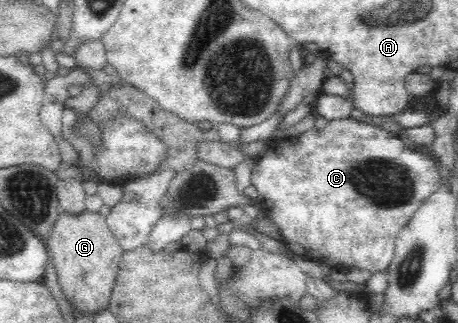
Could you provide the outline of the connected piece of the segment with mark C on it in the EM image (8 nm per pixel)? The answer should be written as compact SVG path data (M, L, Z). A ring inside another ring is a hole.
M346 118L337 120L327 120L323 128L311 128L310 130L296 136L284 137L277 141L269 142L269 148L262 155L254 160L251 183L258 192L258 202L260 209L265 216L273 219L279 228L279 235L293 253L313 260L320 260L330 267L337 269L350 269L357 267L370 271L370 273L380 273L390 265L395 252L395 239L402 228L410 221L414 212L423 205L425 199L442 183L442 165L439 167L438 157L434 157L433 150L427 146L427 150L415 150L406 146L399 136L389 134L381 127L360 122L356 119Z

